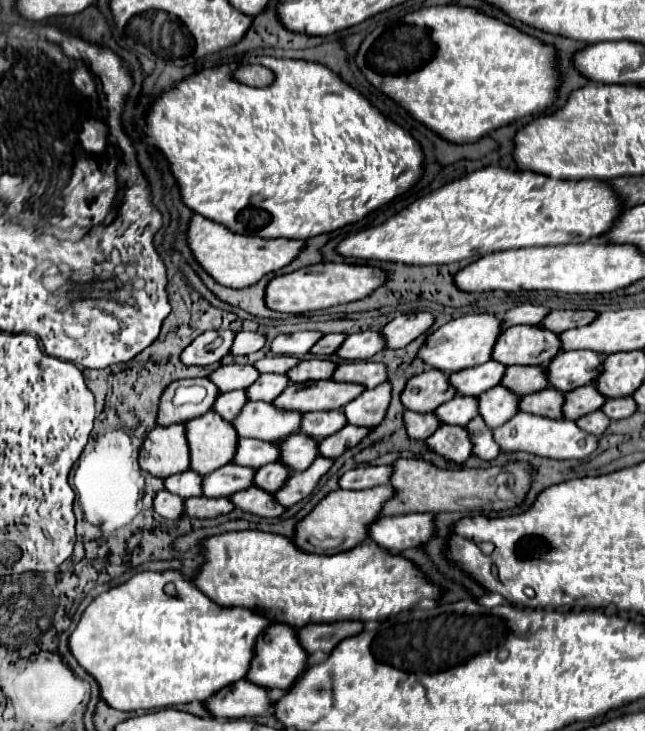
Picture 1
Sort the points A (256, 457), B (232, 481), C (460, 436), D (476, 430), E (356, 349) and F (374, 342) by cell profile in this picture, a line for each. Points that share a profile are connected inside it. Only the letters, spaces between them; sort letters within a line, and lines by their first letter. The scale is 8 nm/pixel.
A
B
C
D
E F

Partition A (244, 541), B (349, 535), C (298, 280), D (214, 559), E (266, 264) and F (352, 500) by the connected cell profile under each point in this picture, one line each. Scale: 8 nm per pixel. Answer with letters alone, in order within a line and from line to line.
A D
B F
C
E

